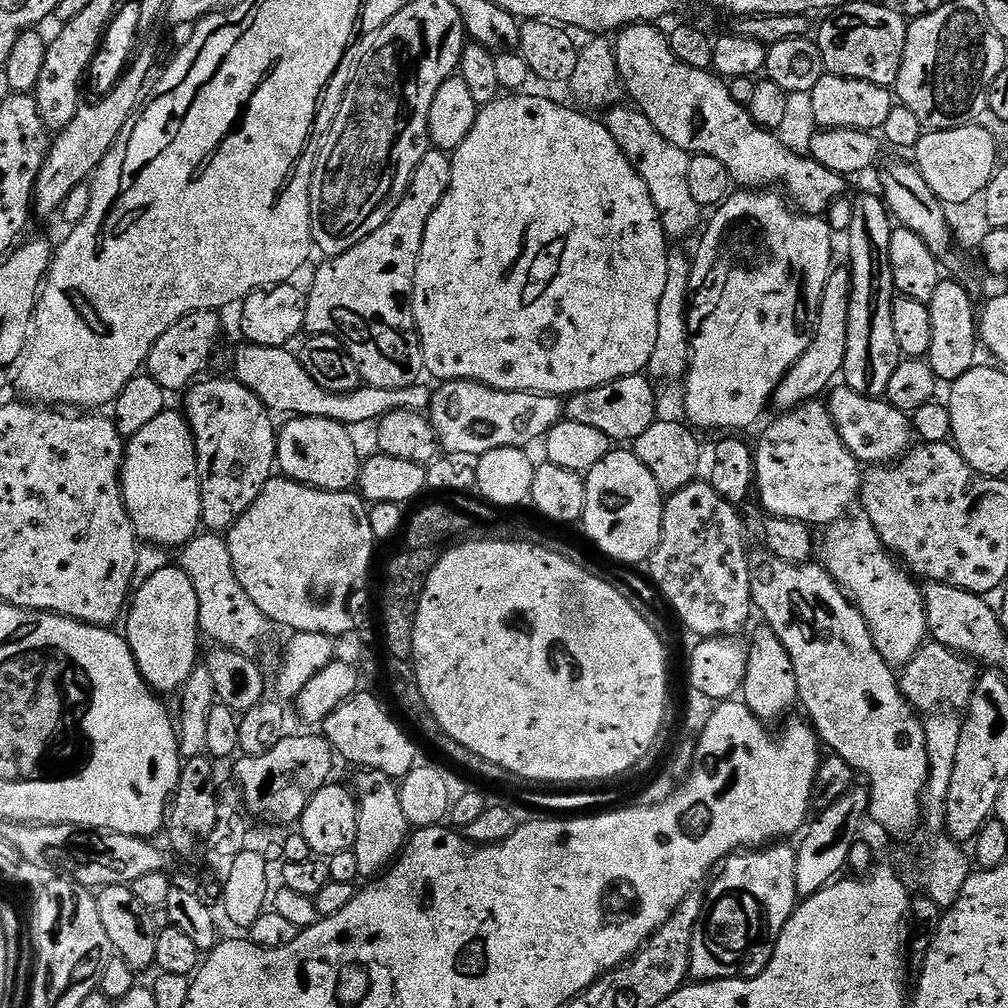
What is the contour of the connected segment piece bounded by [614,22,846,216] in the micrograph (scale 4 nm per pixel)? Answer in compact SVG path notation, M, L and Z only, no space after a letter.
M655 23L629 24L619 29L614 36L616 50L616 69L626 96L639 109L640 113L653 123L654 129L674 146L684 152L698 156L718 158L722 166L732 176L733 185L744 190L768 190L779 186L786 193L787 199L805 216L824 216L833 202L845 195L845 177L837 172L826 170L816 160L807 155L800 155L787 149L775 131L758 126L749 114L745 105L734 102L728 84L711 71L694 70L694 66L686 66L674 58L674 50L670 50L667 35L659 32Z

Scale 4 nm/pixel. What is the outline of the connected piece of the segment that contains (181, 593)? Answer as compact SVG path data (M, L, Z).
M167 566L156 572L133 593L124 620L124 637L131 646L139 672L153 691L160 694L179 691L197 667L199 605L200 599L194 591L194 584L178 566Z

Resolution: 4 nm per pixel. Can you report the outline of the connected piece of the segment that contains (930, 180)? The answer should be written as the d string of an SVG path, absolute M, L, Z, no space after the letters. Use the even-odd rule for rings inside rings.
M983 123L967 124L965 128L947 128L941 132L935 130L925 131L924 136L916 144L914 149L914 165L921 172L926 185L934 192L937 198L945 206L958 205L970 202L970 198L980 196L998 169L996 160L996 140L988 128L983 128Z

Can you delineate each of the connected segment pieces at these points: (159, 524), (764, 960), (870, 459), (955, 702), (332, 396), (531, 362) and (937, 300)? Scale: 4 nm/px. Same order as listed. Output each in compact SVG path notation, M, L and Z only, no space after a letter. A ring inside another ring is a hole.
M165 410L158 414L158 418L154 418L154 422L149 422L142 430L138 430L138 434L131 436L124 449L124 462L120 465L120 489L124 495L126 510L136 527L137 537L149 545L168 548L187 544L202 528L196 443L192 440L187 419L179 411L176 412Z
M773 842L755 850L740 850L723 861L720 877L703 897L704 911L694 926L688 959L693 981L753 980L762 974L798 903L794 882L796 848L788 844Z
M847 386L833 387L827 393L828 413L844 445L864 466L887 466L900 459L914 444L909 413L898 410L887 399L863 396Z
M928 642L916 651L909 664L903 665L898 676L900 689L913 709L924 714L935 713L945 706L952 710L964 710L967 709L974 694L978 677L976 668L978 668L977 661L942 644Z
M245 343L245 348L240 348L236 352L236 372L235 379L240 381L242 386L246 386L256 395L268 409L269 413L285 412L285 417L294 416L313 416L314 418L326 418L333 420L345 426L353 426L352 424L368 424L378 422L386 414L394 410L410 410L411 412L427 413L429 406L432 404L433 389L427 388L424 382L411 384L405 388L370 388L361 386L353 390L353 392L331 392L322 386L318 386L318 382L314 382L314 378L310 378L310 374L306 374L306 370L302 366L299 355L295 351L290 351L287 347L268 348L266 345L258 345L253 343Z
M504 94L483 105L476 113L470 134L466 134L462 146L456 148L450 186L434 214L430 214L430 222L426 222L412 287L412 316L420 335L424 371L429 377L437 376L440 382L478 380L503 392L538 392L567 398L618 378L639 376L649 367L657 345L658 308L665 293L670 244L646 182L635 172L606 124L587 116L592 115L587 111L575 112L544 96L524 95Z
M956 278L941 279L938 290L934 290L934 298L927 304L932 337L926 359L940 382L962 378L962 374L966 374L978 364L978 308L977 305L972 305L971 294L959 282Z

